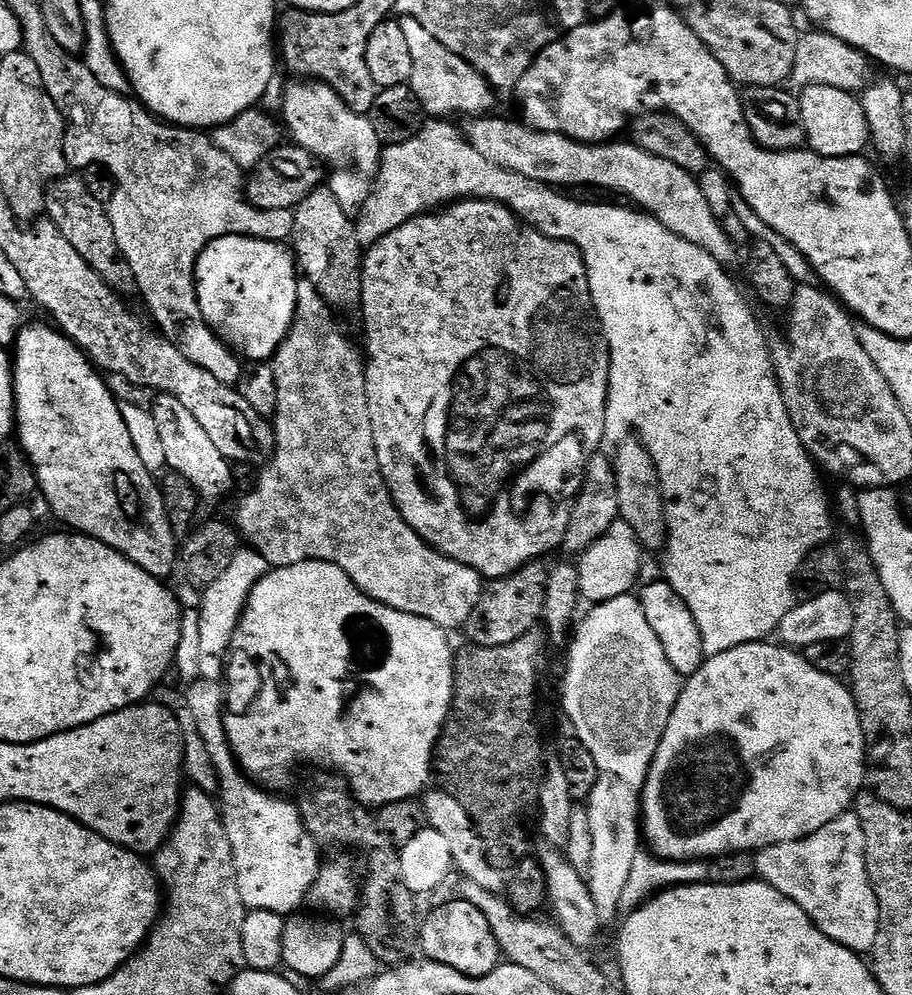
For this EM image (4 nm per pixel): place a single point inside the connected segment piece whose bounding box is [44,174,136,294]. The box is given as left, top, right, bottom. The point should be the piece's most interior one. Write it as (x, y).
(78, 216)

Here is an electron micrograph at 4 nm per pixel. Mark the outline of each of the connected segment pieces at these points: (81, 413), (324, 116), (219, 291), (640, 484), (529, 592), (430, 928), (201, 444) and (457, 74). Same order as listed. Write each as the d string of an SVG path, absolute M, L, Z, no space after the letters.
M25 323L17 334L12 360L12 393L16 400L14 432L17 437L20 435L19 447L36 472L39 495L44 495L49 510L64 523L61 525L110 546L146 570L146 574L168 578L172 567L175 569L178 564L177 537L168 521L157 481L152 481L155 480L153 473L144 468L131 441L121 405L99 375L84 351L63 332L44 324Z
M292 82L284 92L283 127L293 141L320 140L314 155L326 169L326 186L338 198L342 210L357 217L372 197L376 175L380 172L382 145L374 134L374 126L367 116L359 116L344 104L330 86L317 82Z
M249 236L212 240L196 263L196 297L202 318L245 361L271 361L296 317L297 279L298 265L287 243Z
M636 438L623 441L615 452L614 467L618 482L620 519L626 522L626 526L630 526L630 530L634 530L634 534L640 540L641 549L663 549L668 538L668 513L664 491L660 488L660 475L654 466L654 458L650 458L644 445Z
M533 562L522 566L517 572L512 572L509 576L504 576L500 580L491 581L480 593L478 606L470 614L466 631L468 631L468 644L478 646L510 646L510 642L518 642L522 634L533 631L544 619L544 603L546 602L546 582L548 581L549 569L543 568L543 563Z
M453 898L445 908L436 908L418 928L418 944L423 955L434 962L442 962L446 966L454 966L467 976L485 976L490 970L502 963L502 953L494 938L494 930L490 930L490 922L470 902Z
M160 394L155 399L150 404L150 411L158 428L167 467L175 475L186 478L186 482L190 482L201 501L222 499L231 490L232 484L234 485L233 465L222 458L222 453L215 448L214 442L210 442L206 430L198 426L194 414L190 414L190 410L186 410L186 406L182 406L176 396Z
M405 17L400 20L402 34L406 34L406 43L410 46L412 59L412 78L410 87L412 93L420 99L425 113L432 118L452 118L448 116L464 116L475 118L487 113L492 104L493 89L489 88L487 80L473 70L458 54L446 50L417 20Z

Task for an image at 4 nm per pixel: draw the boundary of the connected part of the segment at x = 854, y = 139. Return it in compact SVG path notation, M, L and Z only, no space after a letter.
M810 86L799 93L806 144L819 156L858 156L870 144L863 103L853 93L834 86Z

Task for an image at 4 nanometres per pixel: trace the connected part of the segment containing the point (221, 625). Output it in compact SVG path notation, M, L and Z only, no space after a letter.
M244 546L241 547L240 551L236 552L234 554L234 562L230 562L230 566L227 570L223 572L218 578L214 578L214 582L210 582L207 586L207 588L203 589L202 595L204 596L200 600L200 625L196 628L196 652L198 655L200 655L200 661L197 662L196 668L198 671L199 679L201 680L215 680L219 681L221 677L225 675L226 672L226 664L225 664L225 657L227 657L231 647L232 647L232 635L234 634L234 630L238 626L238 622L240 621L240 615L244 612L244 607L246 606L246 602L250 598L250 594L254 590L254 586L258 586L258 582L260 579L262 579L263 576L265 576L266 573L268 573L270 570L270 566L266 562L266 558L262 558L262 554L258 554L255 550L255 548L251 546Z

